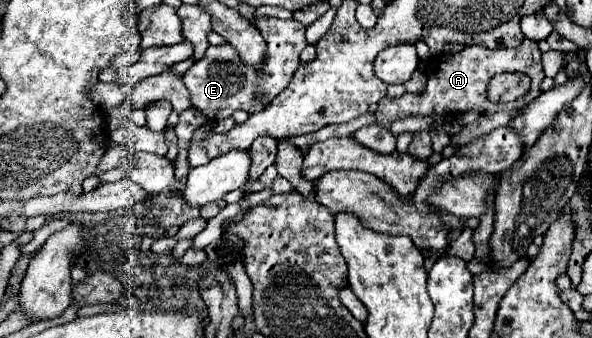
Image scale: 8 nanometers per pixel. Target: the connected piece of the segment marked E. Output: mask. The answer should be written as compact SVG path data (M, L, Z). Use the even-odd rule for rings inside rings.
M263 17L259 19L259 29L263 31L263 39L267 41L267 59L263 71L241 69L237 51L233 51L233 47L225 43L219 47L209 45L205 57L193 63L193 67L183 75L183 83L191 93L191 105L197 107L205 117L225 119L231 117L237 109L243 109L247 113L259 111L257 95L265 97L265 103L269 103L275 93L285 89L285 85L291 81L293 71L299 67L299 53L307 47L305 25L295 19L281 21L273 17Z

